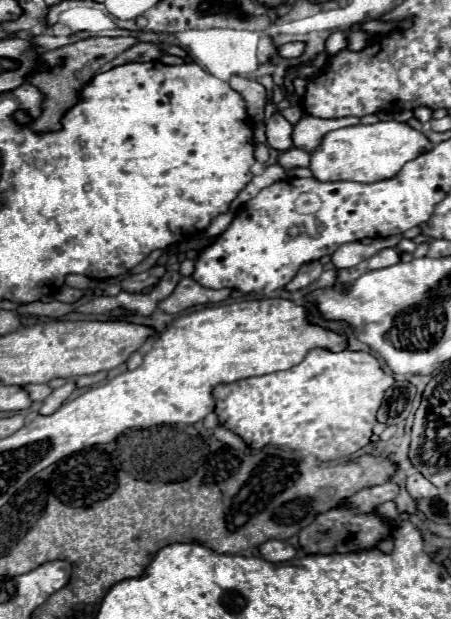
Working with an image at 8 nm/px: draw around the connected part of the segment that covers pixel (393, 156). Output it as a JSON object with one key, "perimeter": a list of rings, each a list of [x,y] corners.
{"perimeter":[[[377,122],[371,126],[357,124],[341,130],[327,132],[321,144],[311,152],[309,170],[315,180],[333,182],[333,180],[355,180],[355,182],[377,182],[393,178],[401,166],[417,158],[423,150],[429,150],[431,144],[419,130],[403,122]]]}

